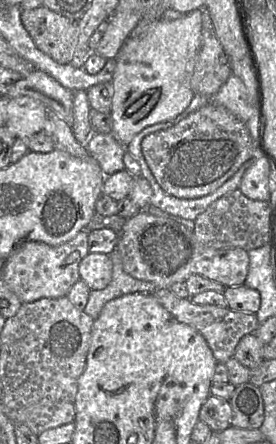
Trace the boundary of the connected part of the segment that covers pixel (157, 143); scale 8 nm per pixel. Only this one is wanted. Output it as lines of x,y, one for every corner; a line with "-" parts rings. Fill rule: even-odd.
212,100
169,128
147,135
141,146
160,187
173,197
187,200
213,193
246,161
259,156
247,126

